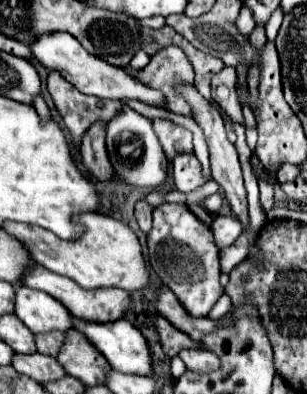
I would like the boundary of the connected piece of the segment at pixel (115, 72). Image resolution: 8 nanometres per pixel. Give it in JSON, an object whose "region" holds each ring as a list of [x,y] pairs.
{"region":[[[50,33],[44,37],[38,37],[36,43],[32,45],[32,55],[48,69],[52,71],[60,71],[62,77],[66,77],[78,91],[86,93],[86,95],[96,95],[96,97],[104,97],[104,99],[116,99],[116,101],[124,101],[124,99],[134,99],[152,107],[162,107],[164,105],[164,95],[158,89],[152,89],[144,83],[140,83],[134,75],[130,75],[126,69],[122,67],[114,67],[98,57],[92,57],[72,35],[68,33]]]}

